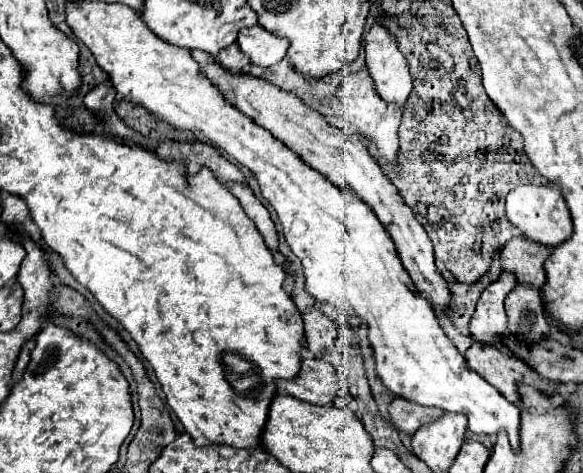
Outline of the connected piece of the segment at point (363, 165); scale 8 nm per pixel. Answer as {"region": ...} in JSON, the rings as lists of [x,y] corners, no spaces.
{"region":[[[212,63],[202,69],[202,73],[226,95],[226,99],[238,107],[242,113],[246,113],[250,119],[254,119],[258,125],[266,127],[272,135],[276,135],[284,145],[288,145],[302,161],[310,163],[314,169],[318,169],[322,175],[326,175],[332,183],[338,185],[338,177],[346,179],[354,193],[372,207],[380,223],[388,229],[404,269],[410,273],[412,281],[420,291],[426,291],[430,305],[436,311],[448,313],[448,301],[450,301],[450,291],[446,281],[440,277],[434,265],[434,251],[432,251],[432,241],[424,227],[418,223],[414,217],[412,209],[404,203],[400,191],[392,185],[392,181],[382,173],[374,157],[368,153],[364,143],[356,133],[342,131],[338,127],[332,127],[326,123],[326,119],[304,105],[294,93],[286,93],[278,89],[276,85],[256,79],[252,75],[232,75],[230,71],[222,69],[220,65]]]}

